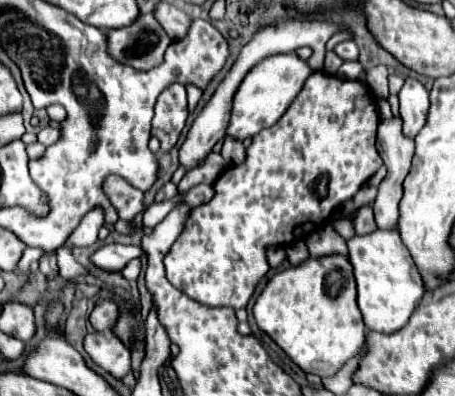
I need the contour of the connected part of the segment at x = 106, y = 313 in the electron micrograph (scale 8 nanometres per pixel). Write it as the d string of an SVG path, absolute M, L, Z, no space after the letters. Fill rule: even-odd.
M98 298L92 312L94 333L87 334L84 340L84 349L91 359L116 378L122 378L130 370L130 350L114 334L120 312L120 304L112 298Z

